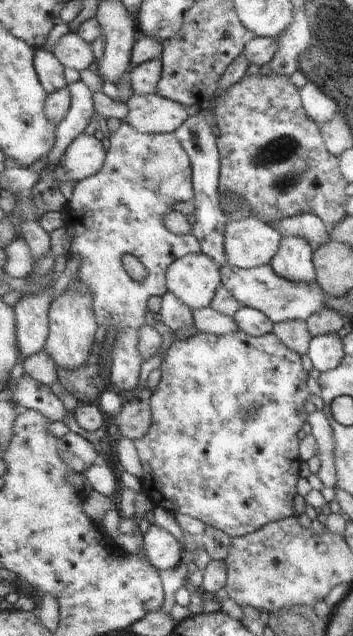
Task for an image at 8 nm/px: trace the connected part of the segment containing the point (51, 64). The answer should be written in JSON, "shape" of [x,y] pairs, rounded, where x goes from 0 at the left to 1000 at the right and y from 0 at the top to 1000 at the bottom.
{"shape":[[[105,77],[96,97],[113,129],[136,148],[195,135],[181,119],[184,104],[144,80]]]}

